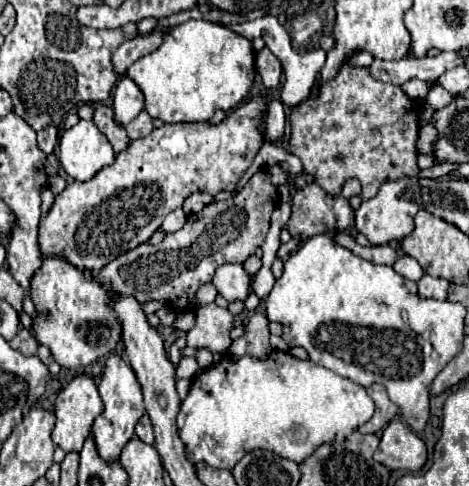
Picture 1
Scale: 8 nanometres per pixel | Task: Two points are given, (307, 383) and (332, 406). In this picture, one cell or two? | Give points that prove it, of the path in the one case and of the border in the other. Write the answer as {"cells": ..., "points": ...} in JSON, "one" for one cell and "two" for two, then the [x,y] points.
{"cells":"one","points":[[318,396]]}

